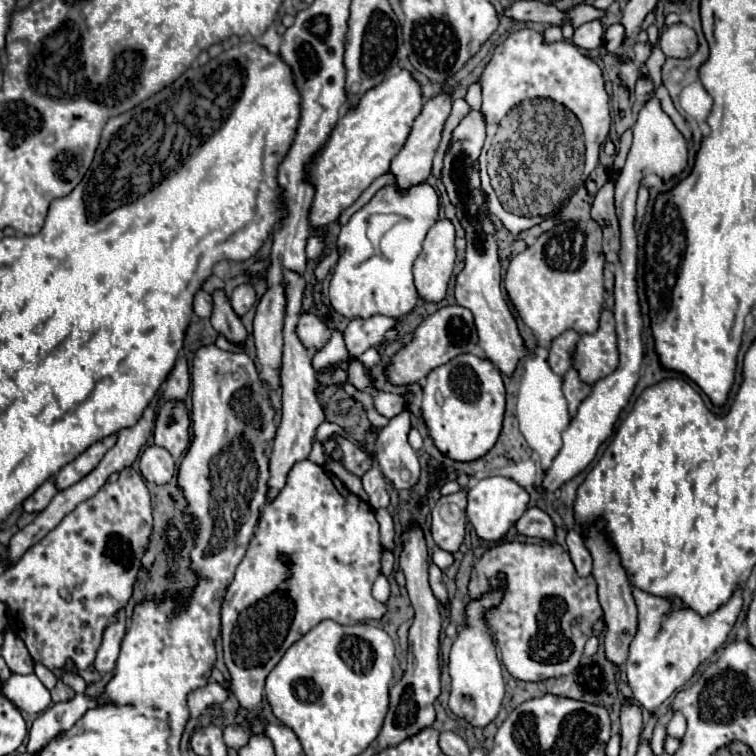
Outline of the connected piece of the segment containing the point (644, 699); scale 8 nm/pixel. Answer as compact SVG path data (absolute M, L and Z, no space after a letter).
M633 586L633 598L639 610L639 628L629 646L629 656L625 662L625 672L633 698L647 710L655 710L665 698L669 698L677 688L681 688L715 650L727 640L741 606L741 586L735 588L731 600L719 606L707 616L699 616L695 610L685 606L681 600L667 600L661 596L651 596Z

